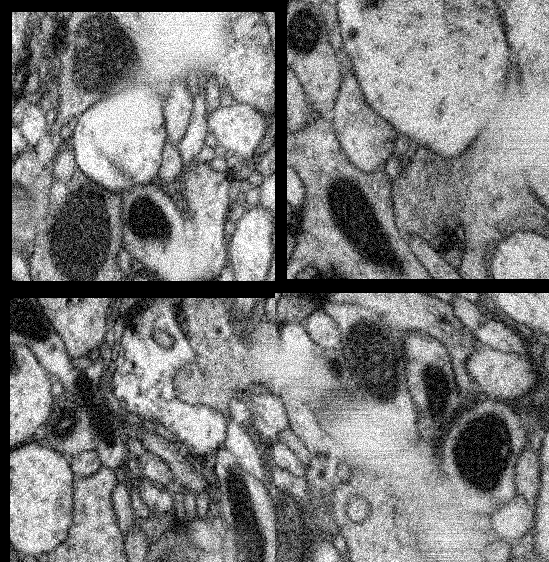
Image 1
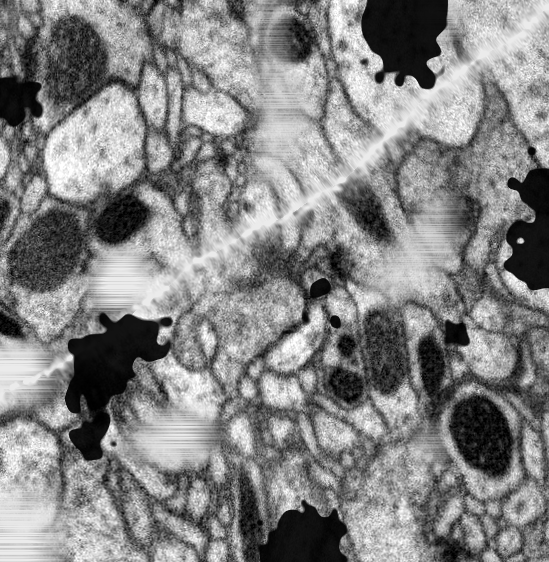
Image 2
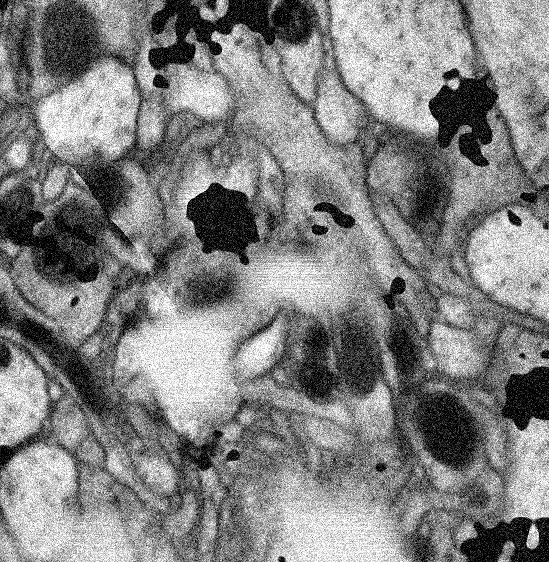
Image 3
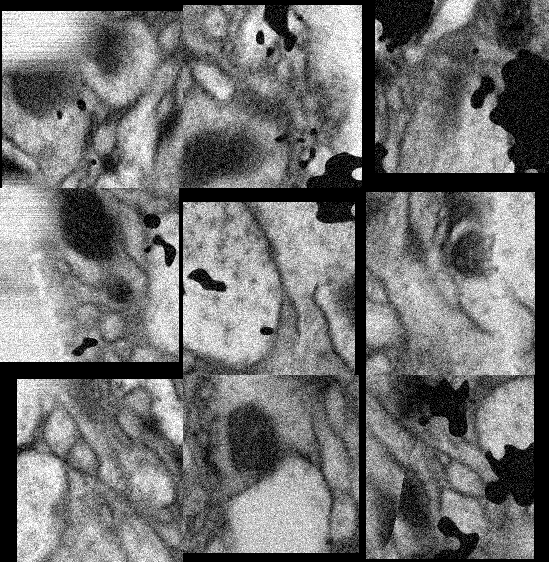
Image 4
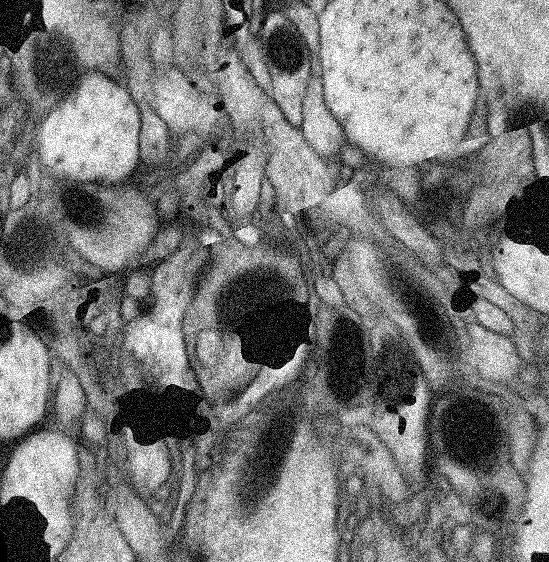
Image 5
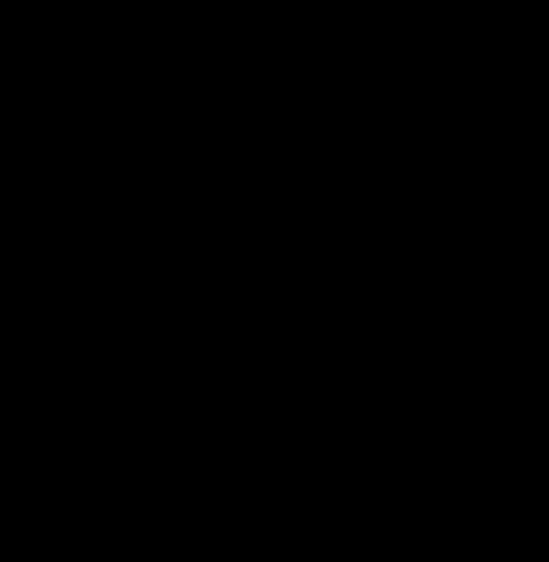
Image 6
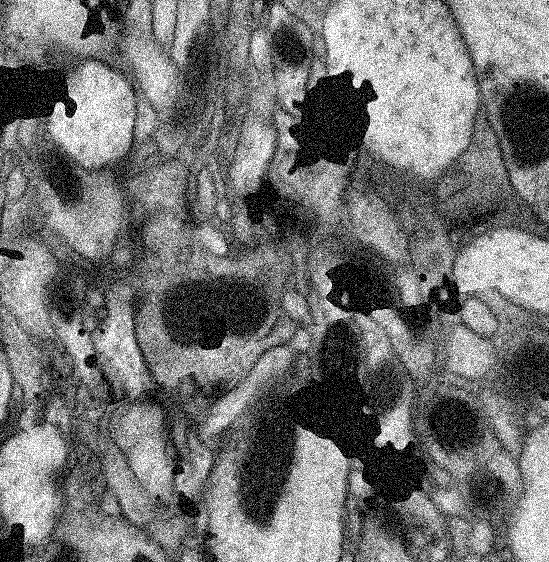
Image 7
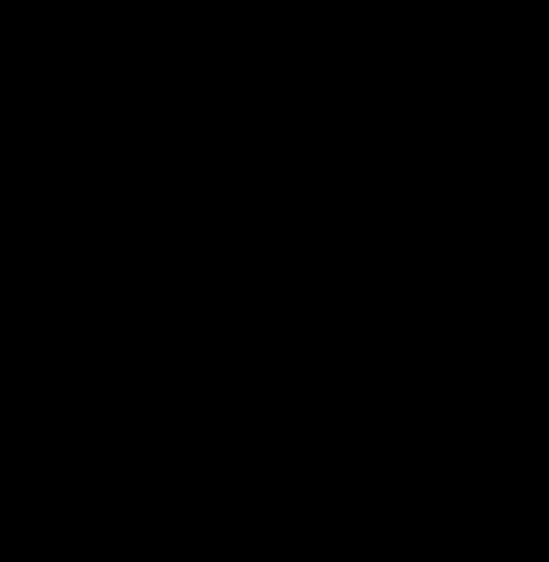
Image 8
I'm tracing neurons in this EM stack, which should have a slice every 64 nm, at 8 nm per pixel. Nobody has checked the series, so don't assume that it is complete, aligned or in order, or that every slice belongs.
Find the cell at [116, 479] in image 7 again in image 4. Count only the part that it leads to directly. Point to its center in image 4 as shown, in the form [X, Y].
[152, 561]

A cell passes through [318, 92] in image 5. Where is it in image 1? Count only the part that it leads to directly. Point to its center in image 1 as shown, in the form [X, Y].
[365, 138]

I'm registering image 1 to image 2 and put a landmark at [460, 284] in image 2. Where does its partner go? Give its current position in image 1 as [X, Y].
[454, 309]

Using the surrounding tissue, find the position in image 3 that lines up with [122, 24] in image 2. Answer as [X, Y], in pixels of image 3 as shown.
[122, 4]

